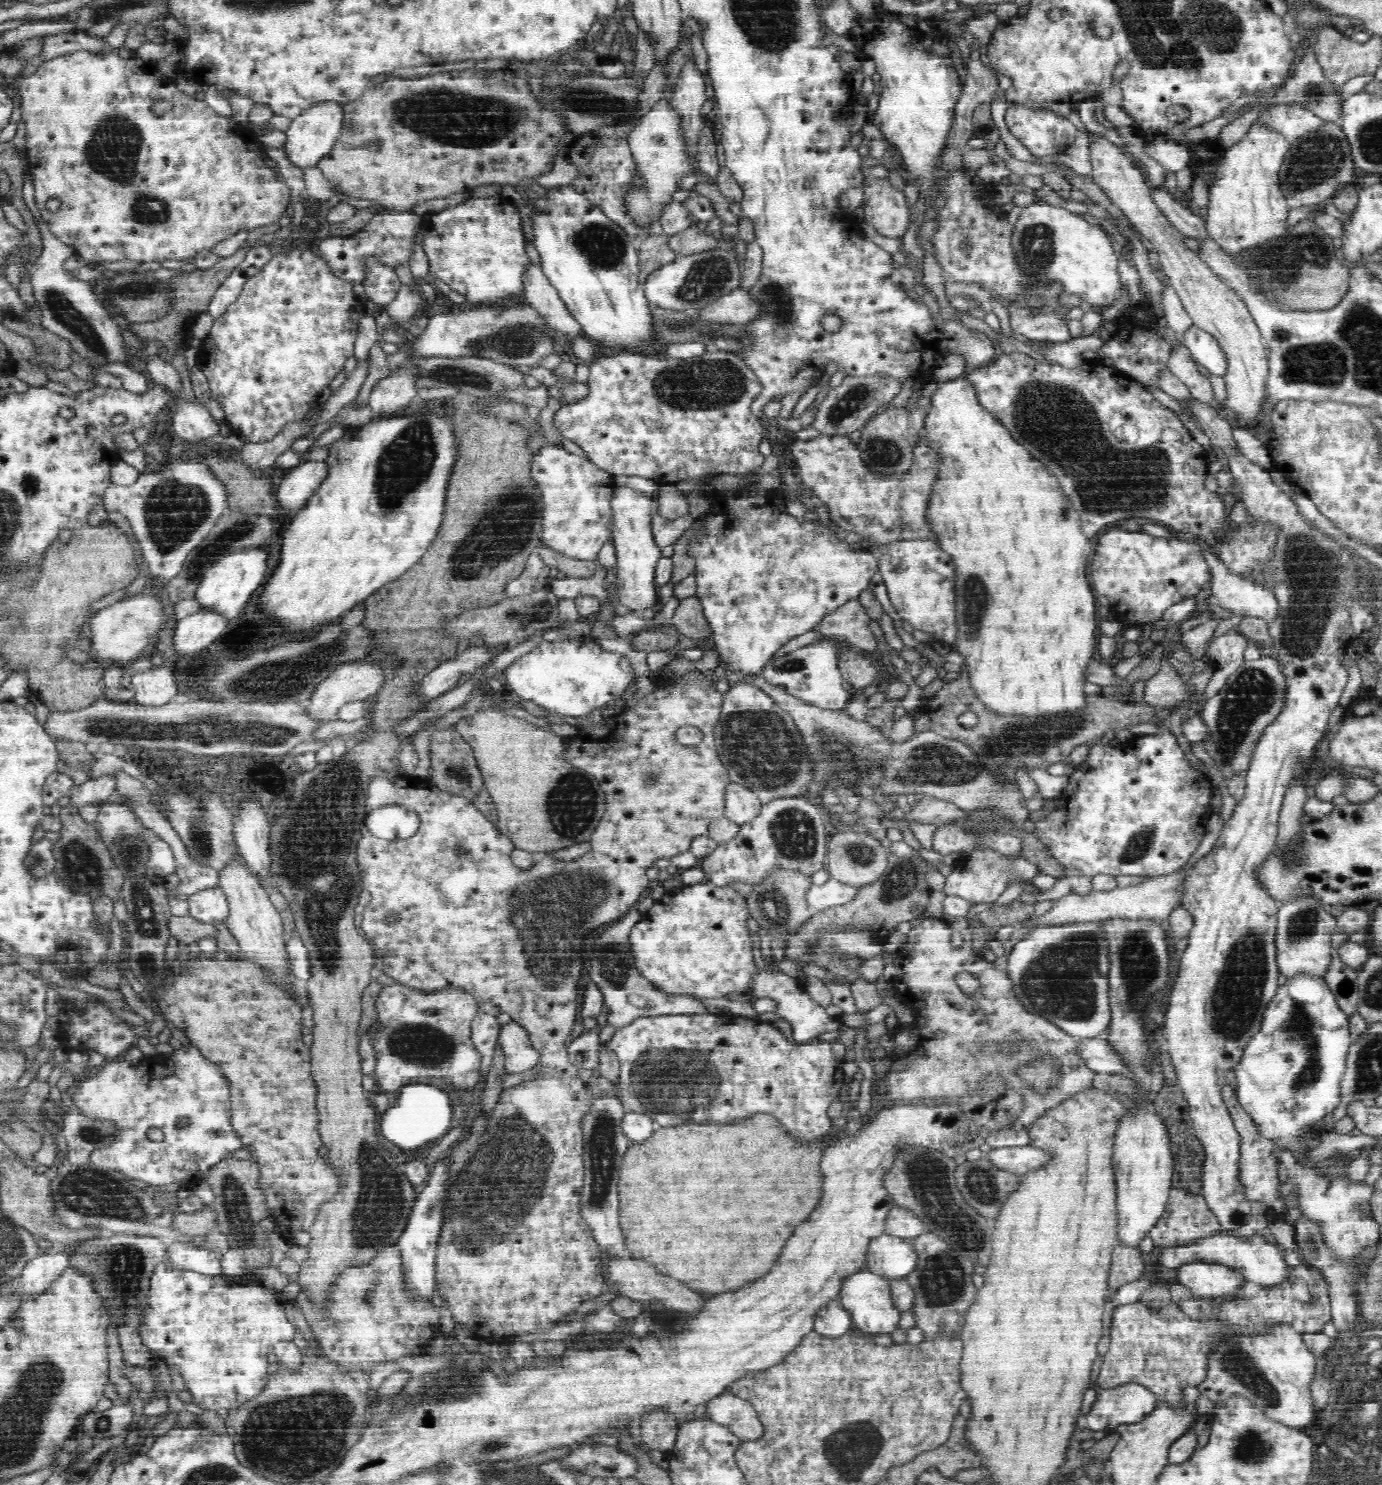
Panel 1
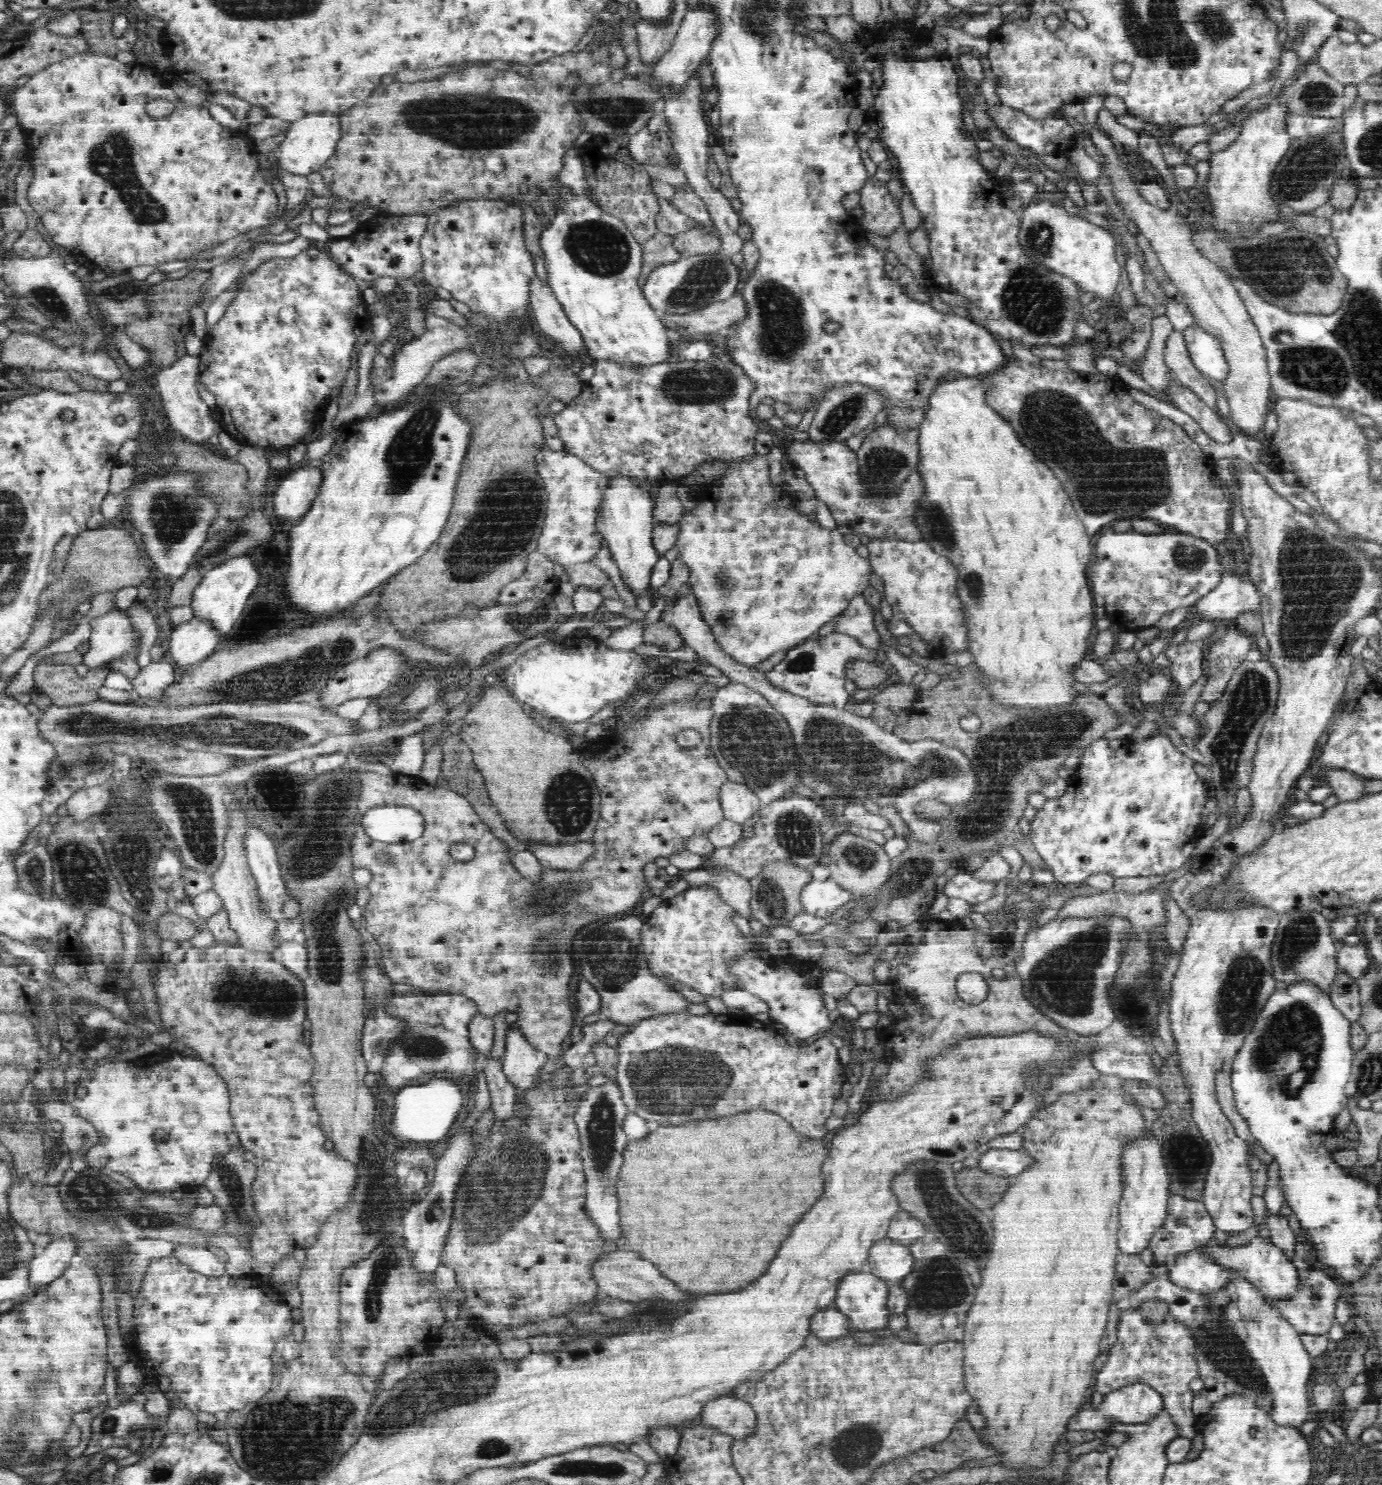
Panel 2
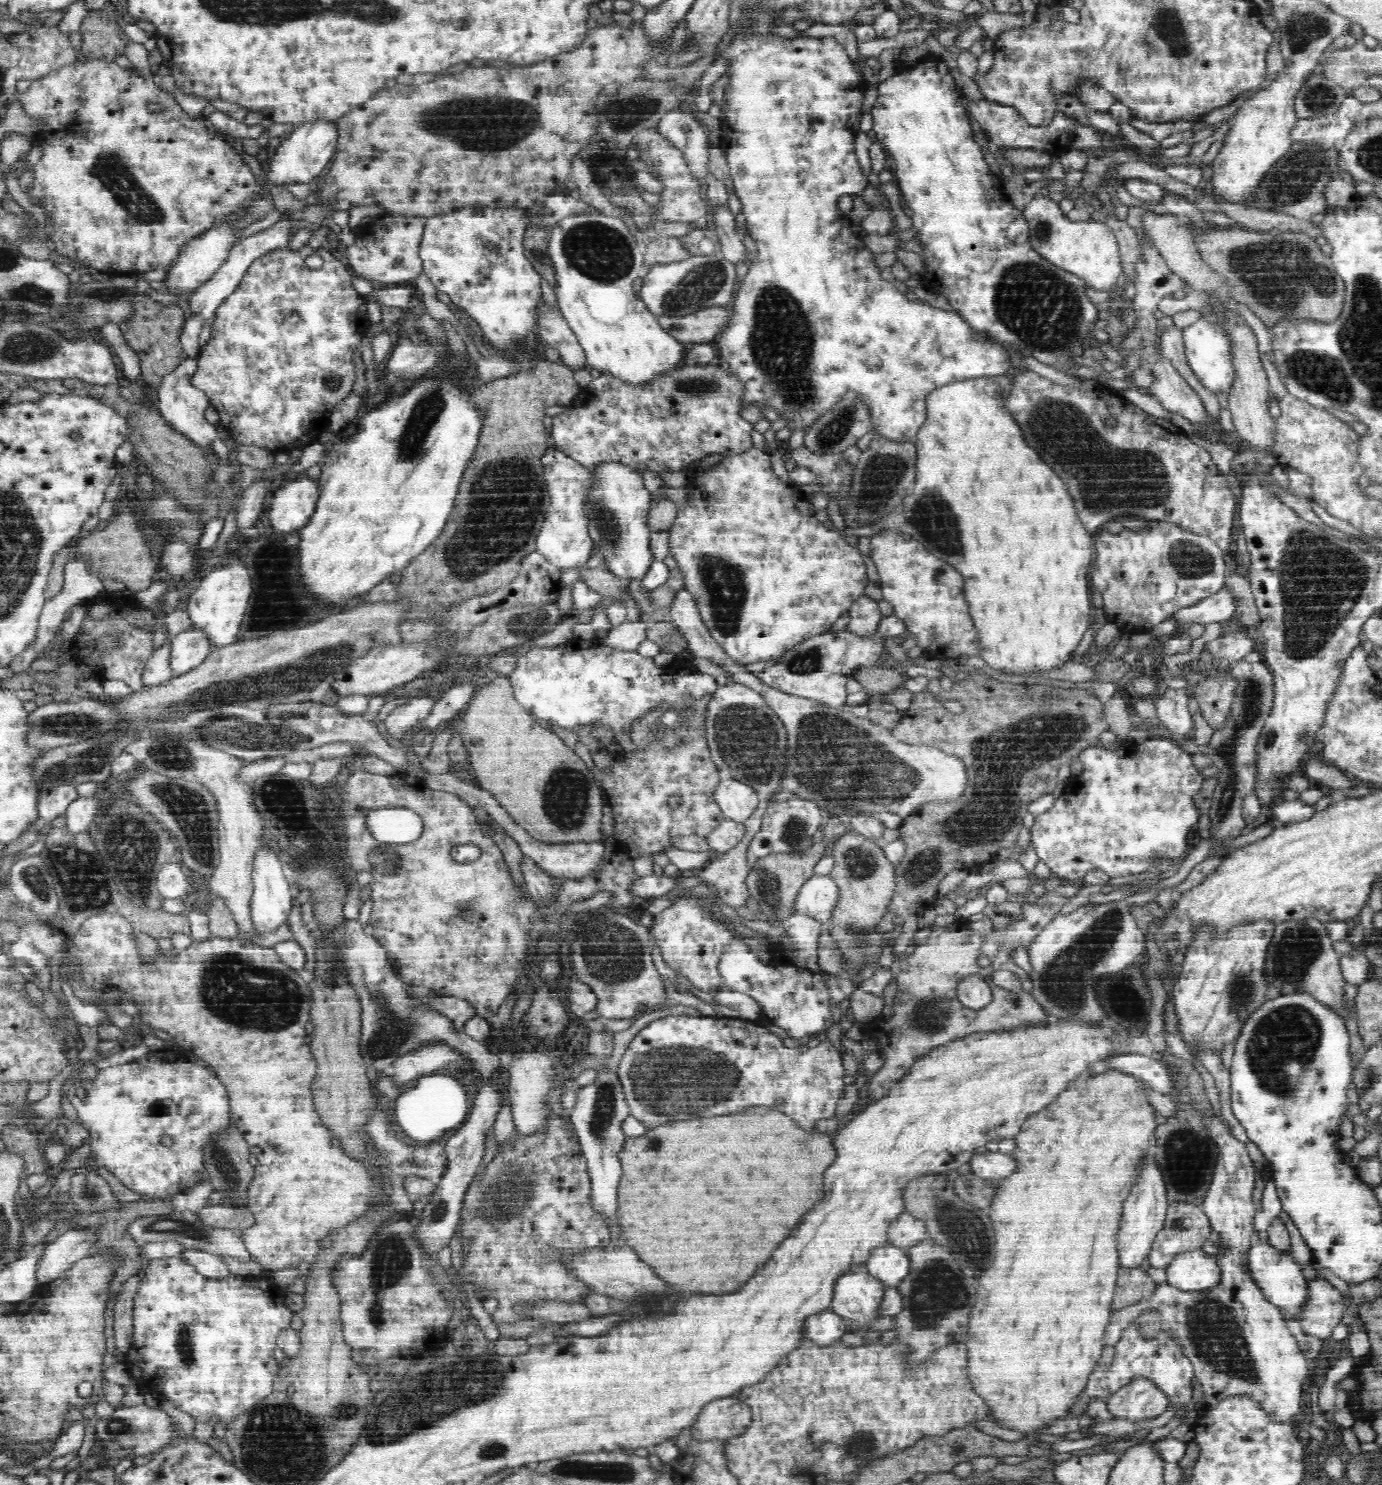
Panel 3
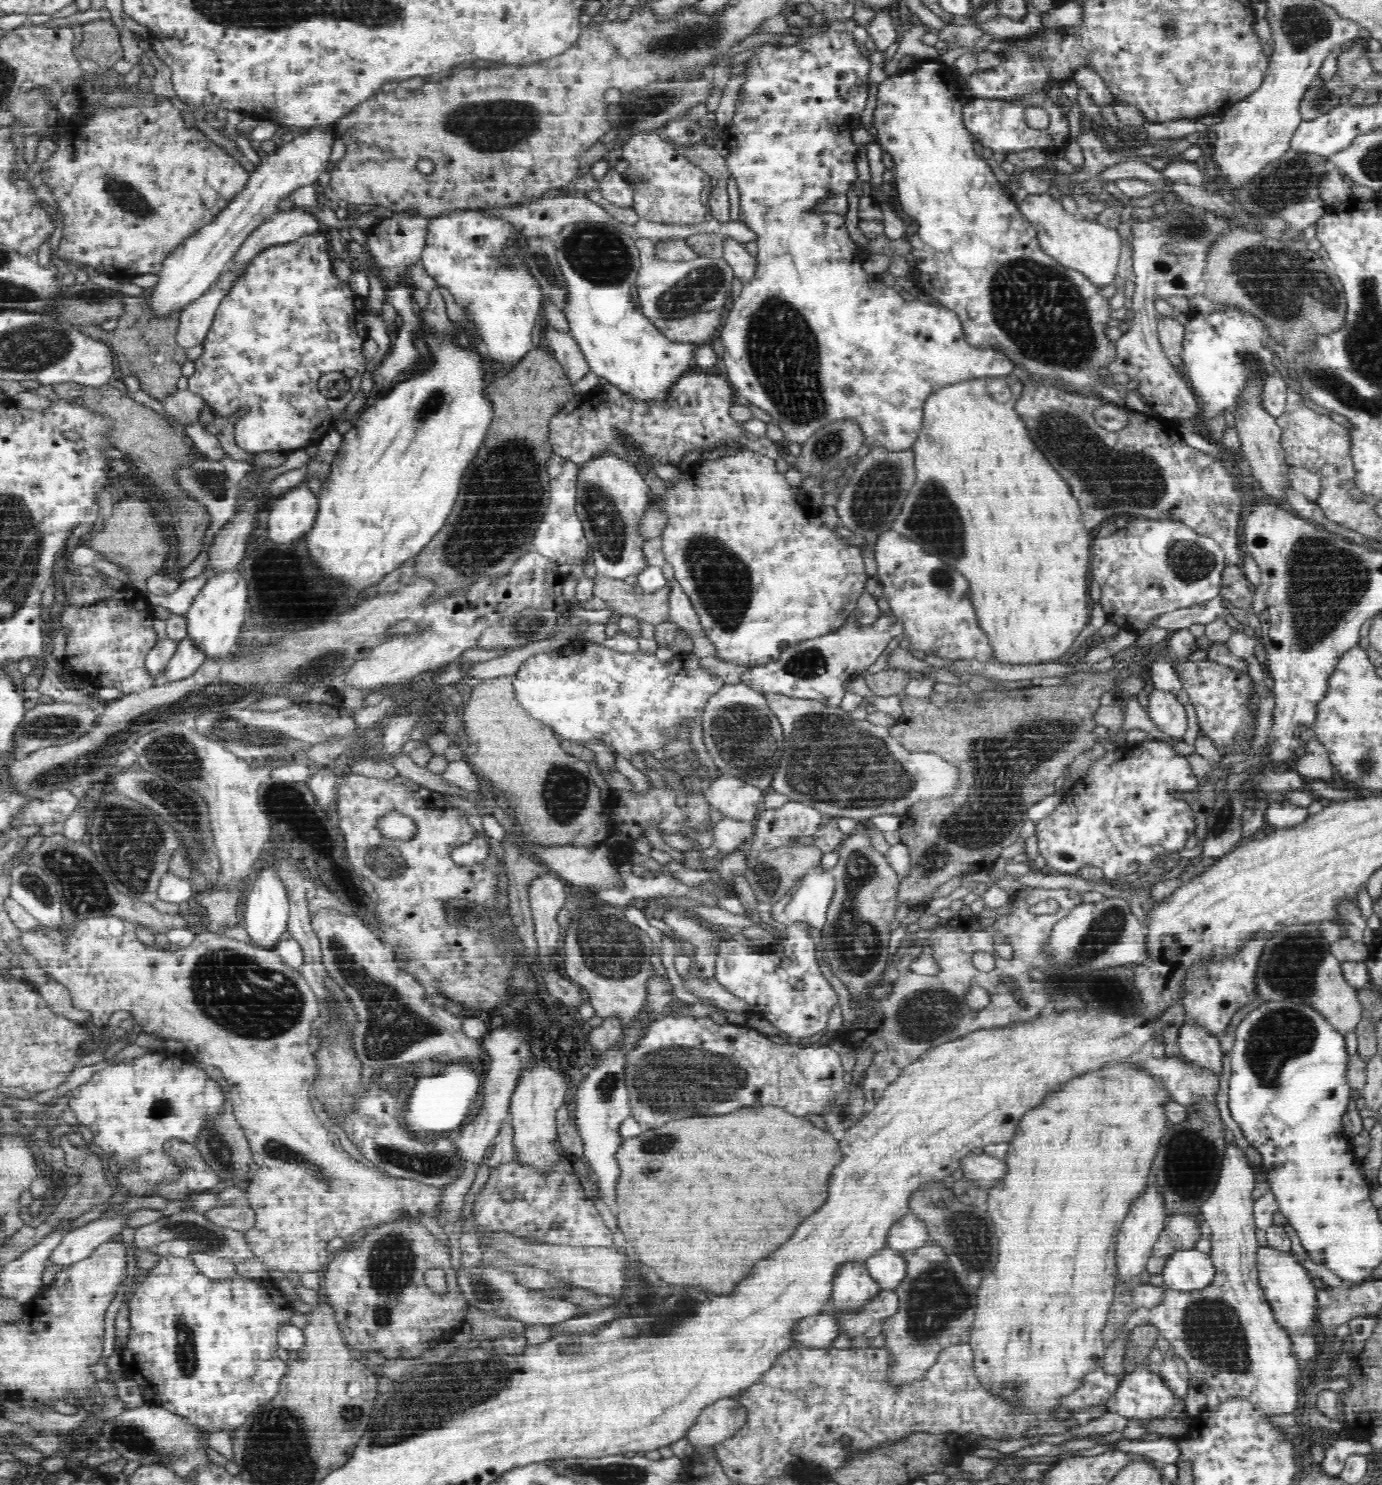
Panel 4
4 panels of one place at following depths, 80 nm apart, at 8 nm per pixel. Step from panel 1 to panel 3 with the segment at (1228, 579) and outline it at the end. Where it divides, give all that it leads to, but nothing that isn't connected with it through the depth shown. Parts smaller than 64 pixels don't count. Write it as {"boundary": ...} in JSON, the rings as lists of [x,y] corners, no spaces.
{"boundary":[[[1227,586],[1208,597],[1200,603],[1176,611],[1173,617],[1177,620],[1178,626],[1187,627],[1191,623],[1204,625],[1211,622],[1220,623],[1234,617],[1236,601]]]}

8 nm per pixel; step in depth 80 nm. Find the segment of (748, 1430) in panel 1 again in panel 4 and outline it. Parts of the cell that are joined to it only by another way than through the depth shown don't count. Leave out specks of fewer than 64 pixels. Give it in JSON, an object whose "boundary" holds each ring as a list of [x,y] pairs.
{"boundary":[[[734,1397],[716,1400],[703,1408],[685,1438],[694,1447],[718,1444],[743,1428],[747,1418],[745,1406]]]}

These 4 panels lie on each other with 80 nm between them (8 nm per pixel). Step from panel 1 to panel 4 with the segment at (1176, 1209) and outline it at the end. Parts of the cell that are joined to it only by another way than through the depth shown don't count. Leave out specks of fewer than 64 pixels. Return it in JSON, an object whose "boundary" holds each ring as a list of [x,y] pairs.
{"boundary":[[[1172,1214],[1168,1217],[1146,1265],[1149,1274],[1160,1274],[1176,1251],[1194,1249],[1196,1241],[1201,1238],[1202,1222],[1202,1215]]]}

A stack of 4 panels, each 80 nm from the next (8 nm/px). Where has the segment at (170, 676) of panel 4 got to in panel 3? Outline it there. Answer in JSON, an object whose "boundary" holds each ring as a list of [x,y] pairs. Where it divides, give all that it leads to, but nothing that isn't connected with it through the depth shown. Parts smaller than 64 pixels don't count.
{"boundary":[[[191,627],[170,638],[170,666],[177,677],[196,668],[212,651],[205,632]]]}

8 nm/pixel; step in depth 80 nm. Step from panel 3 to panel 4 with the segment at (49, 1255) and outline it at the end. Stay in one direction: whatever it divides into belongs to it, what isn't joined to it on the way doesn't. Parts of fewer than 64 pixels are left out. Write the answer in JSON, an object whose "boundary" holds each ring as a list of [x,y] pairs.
{"boundary":[[[126,1217],[96,1219],[88,1224],[68,1232],[60,1246],[54,1248],[48,1263],[60,1266],[60,1270],[88,1258],[101,1244],[112,1239],[114,1234],[122,1232]]]}

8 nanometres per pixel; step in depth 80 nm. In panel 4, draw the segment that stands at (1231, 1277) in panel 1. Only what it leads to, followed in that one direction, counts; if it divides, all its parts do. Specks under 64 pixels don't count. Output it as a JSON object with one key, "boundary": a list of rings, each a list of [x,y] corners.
{"boundary":[[[1198,1250],[1176,1251],[1162,1269],[1164,1286],[1170,1290],[1202,1290],[1215,1279],[1215,1265],[1208,1253]]]}

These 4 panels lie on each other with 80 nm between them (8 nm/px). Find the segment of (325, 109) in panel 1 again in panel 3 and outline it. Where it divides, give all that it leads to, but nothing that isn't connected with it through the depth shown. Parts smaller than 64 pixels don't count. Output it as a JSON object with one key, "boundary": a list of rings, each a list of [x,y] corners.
{"boundary":[[[317,120],[317,122],[306,122],[296,125],[295,130],[286,139],[282,139],[280,146],[272,156],[269,166],[264,168],[265,181],[260,181],[265,187],[268,184],[274,186],[292,184],[292,182],[309,183],[315,180],[316,176],[322,174],[326,164],[336,152],[339,139],[338,128],[334,121]]]}

